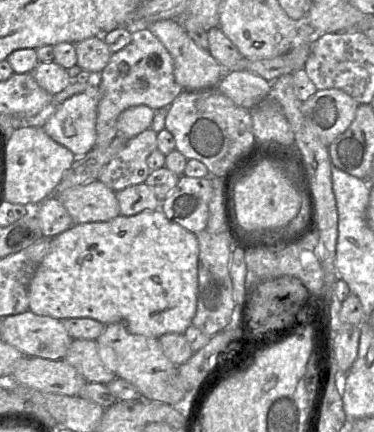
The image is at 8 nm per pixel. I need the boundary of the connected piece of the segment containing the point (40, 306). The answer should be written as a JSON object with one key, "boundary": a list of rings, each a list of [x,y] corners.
{"boundary":[[[161,209],[144,210],[132,216],[120,214],[104,222],[74,223],[70,228],[51,239],[49,251],[44,256],[29,285],[29,311],[39,316],[48,316],[59,320],[91,318],[105,325],[122,324],[132,334],[156,339],[168,333],[184,334],[187,328],[192,325],[197,311],[198,258],[199,243],[197,235],[170,221]]]}

